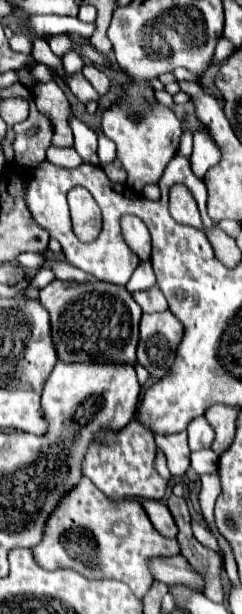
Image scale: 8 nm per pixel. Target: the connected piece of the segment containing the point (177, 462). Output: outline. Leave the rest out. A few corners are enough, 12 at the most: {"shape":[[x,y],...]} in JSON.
{"shape":[[187,431],[155,435],[173,477],[189,467]]}

